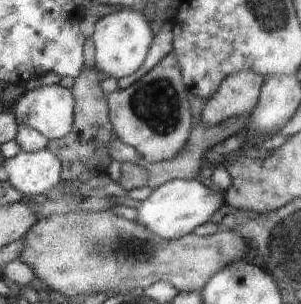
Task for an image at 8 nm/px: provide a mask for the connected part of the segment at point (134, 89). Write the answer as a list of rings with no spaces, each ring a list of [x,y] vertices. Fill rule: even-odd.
[[[175,50],[170,51],[140,80],[125,89],[116,89],[107,96],[114,136],[134,146],[148,162],[157,163],[174,158],[184,150],[192,123],[187,88]]]

